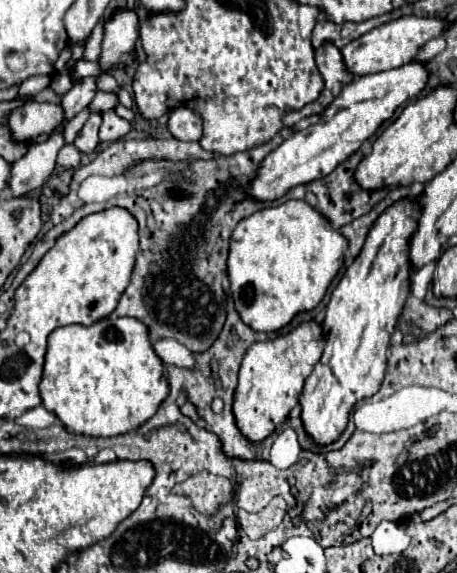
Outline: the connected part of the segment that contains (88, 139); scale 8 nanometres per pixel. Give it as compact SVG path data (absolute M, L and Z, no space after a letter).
M92 113L90 119L86 121L86 125L82 127L82 131L78 133L80 137L76 137L76 141L74 141L74 145L76 145L78 151L92 153L96 149L96 145L100 143L100 139L98 139L100 125L102 125L102 115L100 113Z

